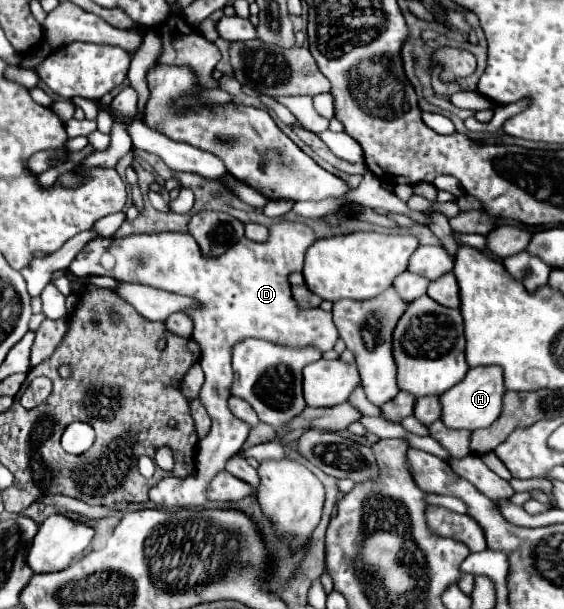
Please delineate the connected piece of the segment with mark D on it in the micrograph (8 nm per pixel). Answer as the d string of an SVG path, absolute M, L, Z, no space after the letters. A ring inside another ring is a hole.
M279 221L269 227L269 241L257 243L247 237L239 241L239 257L231 247L219 257L205 257L189 233L133 233L121 239L99 237L91 241L71 263L69 271L77 277L107 275L121 281L137 281L149 287L191 295L201 303L201 309L191 311L195 323L193 339L201 345L201 367L205 371L205 385L201 389L201 403L211 417L207 437L199 441L197 473L187 479L165 477L151 491L151 501L175 509L189 509L207 503L207 483L213 475L225 469L231 456L241 451L249 429L247 423L235 419L227 407L229 389L233 383L231 347L245 337L267 339L281 345L305 347L315 345L321 351L331 351L337 341L337 327L331 313L323 309L301 309L291 295L289 275L303 269L303 257L309 245L315 243L315 231L301 221Z

